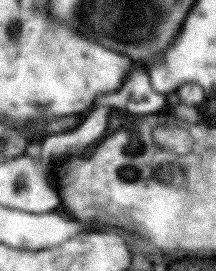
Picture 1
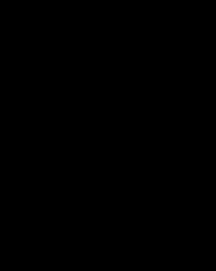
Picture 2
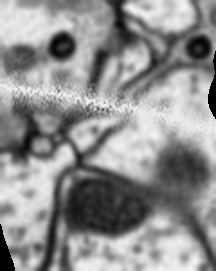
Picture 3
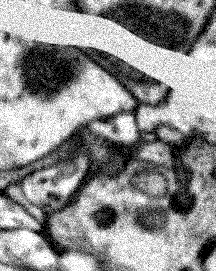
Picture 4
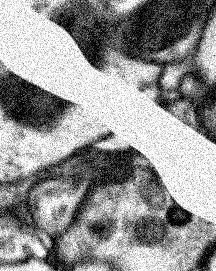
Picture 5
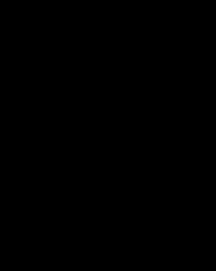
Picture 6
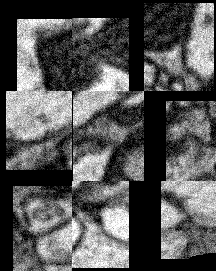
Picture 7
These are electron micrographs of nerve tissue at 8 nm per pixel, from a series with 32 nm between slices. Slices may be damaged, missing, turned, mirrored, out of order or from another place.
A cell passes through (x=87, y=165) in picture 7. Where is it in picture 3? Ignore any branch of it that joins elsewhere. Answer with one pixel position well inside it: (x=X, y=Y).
(x=125, y=58)

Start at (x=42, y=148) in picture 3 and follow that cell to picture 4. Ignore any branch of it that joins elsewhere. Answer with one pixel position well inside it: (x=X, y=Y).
(x=172, y=137)

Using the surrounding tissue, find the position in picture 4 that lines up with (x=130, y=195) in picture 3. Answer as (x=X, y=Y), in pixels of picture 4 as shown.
(x=99, y=58)

